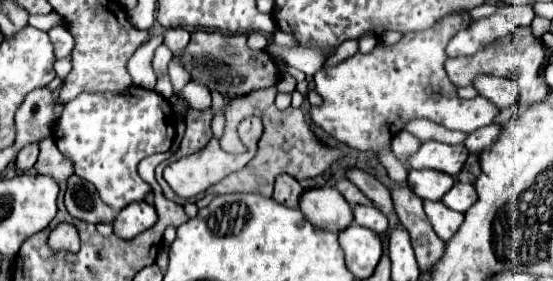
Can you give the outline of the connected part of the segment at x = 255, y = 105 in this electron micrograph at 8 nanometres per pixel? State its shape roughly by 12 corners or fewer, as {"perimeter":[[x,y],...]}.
{"perimeter":[[276,86],[228,104],[264,122],[256,156],[210,188],[270,198],[274,178],[322,174],[340,152],[278,110]]}

